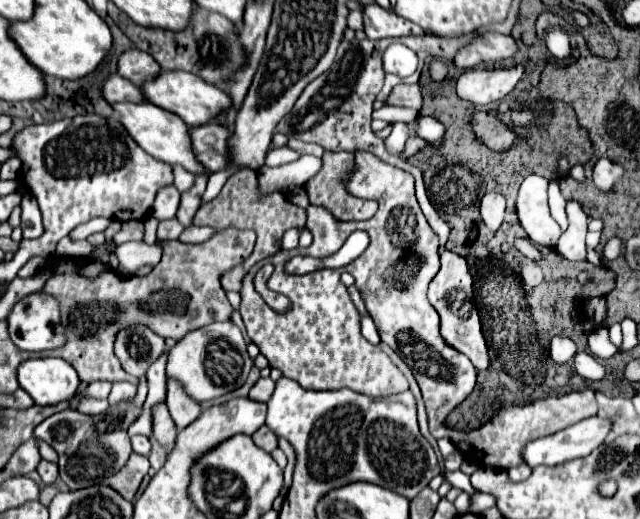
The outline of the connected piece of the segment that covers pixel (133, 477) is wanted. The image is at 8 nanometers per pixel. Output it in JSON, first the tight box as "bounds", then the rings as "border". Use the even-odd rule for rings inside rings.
{"bounds":[104,454,150,500],"border":[[[132,454],[130,460],[126,462],[126,466],[118,474],[106,478],[104,484],[114,488],[116,492],[120,492],[120,496],[124,496],[126,500],[134,500],[142,478],[148,474],[148,468],[150,468],[148,458],[144,458],[140,454]]]}

